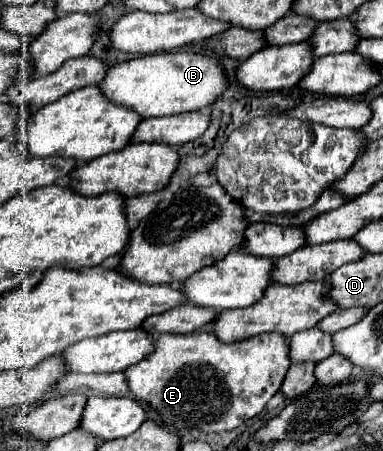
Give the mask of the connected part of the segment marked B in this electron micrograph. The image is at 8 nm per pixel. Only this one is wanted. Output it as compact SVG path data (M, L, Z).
M191 52L147 54L111 66L99 82L101 94L117 106L125 106L143 118L169 116L205 108L217 100L225 90L223 68L217 58Z

